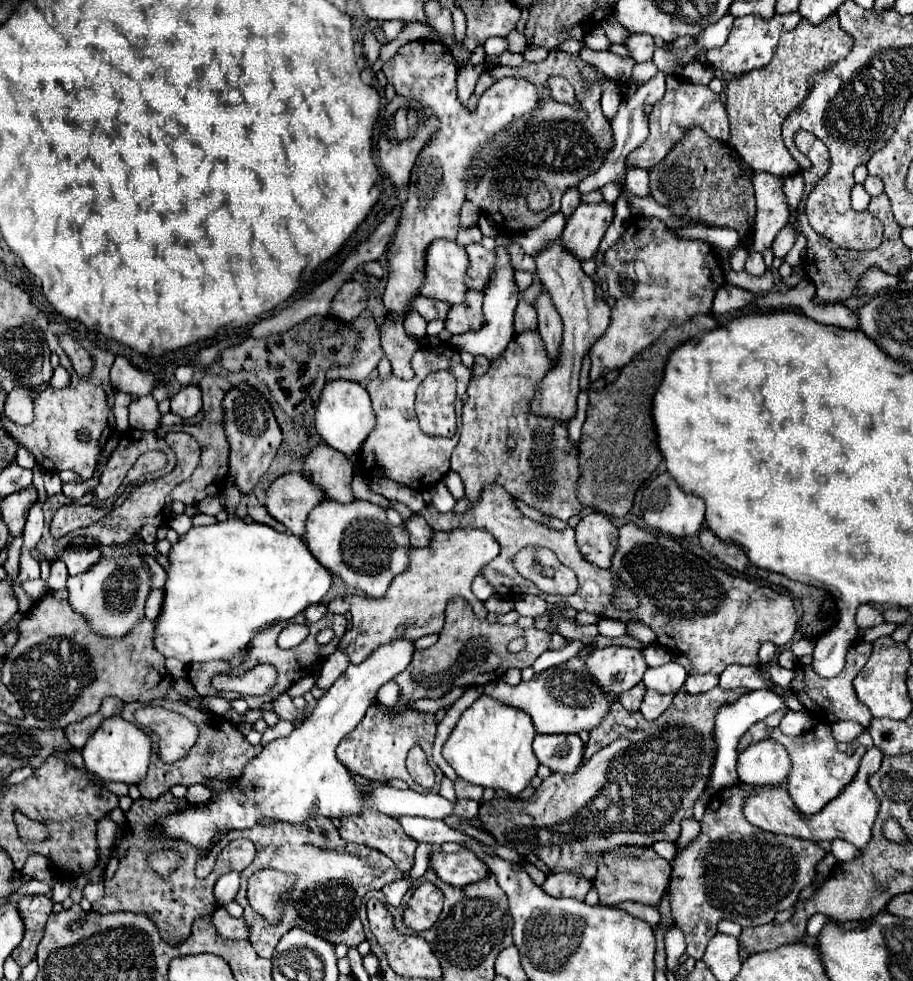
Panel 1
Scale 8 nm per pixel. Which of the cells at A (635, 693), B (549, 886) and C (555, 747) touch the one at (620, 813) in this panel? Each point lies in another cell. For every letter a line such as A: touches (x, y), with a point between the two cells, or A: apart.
A: touches (625, 707)
B: touches (563, 870)
C: touches (576, 768)

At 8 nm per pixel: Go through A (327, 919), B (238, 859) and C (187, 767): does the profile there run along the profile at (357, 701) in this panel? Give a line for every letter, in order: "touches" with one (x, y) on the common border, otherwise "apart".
A: touches (294, 822)
B: touches (167, 817)
C: touches (248, 763)

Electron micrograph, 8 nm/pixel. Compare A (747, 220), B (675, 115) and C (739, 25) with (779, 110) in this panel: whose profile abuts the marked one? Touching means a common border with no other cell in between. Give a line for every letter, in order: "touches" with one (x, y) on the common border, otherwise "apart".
A: touches (740, 156)
B: touches (729, 122)
C: touches (774, 51)

